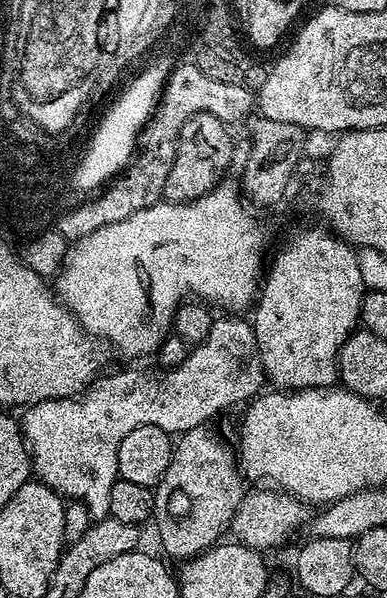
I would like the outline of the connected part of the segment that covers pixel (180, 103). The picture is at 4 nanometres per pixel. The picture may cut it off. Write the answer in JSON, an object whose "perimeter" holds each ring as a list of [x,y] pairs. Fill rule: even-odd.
{"perimeter":[[[180,63],[173,64],[156,109],[150,114],[148,122],[145,123],[141,130],[140,137],[136,141],[135,154],[124,171],[107,188],[97,192],[92,197],[94,198],[93,201],[84,201],[77,209],[74,209],[75,207],[69,208],[63,214],[62,220],[64,219],[64,222],[59,222],[59,232],[69,238],[79,239],[90,235],[94,231],[98,231],[102,227],[106,227],[110,223],[118,223],[122,219],[130,219],[130,215],[134,215],[134,211],[142,211],[146,207],[155,205],[157,201],[163,198],[166,179],[170,176],[170,167],[174,165],[174,155],[178,151],[178,139],[182,135],[182,127],[186,123],[186,119],[190,119],[199,113],[209,113],[217,117],[219,121],[233,123],[232,121],[242,120],[251,109],[253,112],[254,93],[245,89],[243,85],[234,86],[233,84],[219,82],[218,79],[210,78],[208,75],[203,74],[198,67],[189,63],[183,63],[183,65],[180,65]]]}

